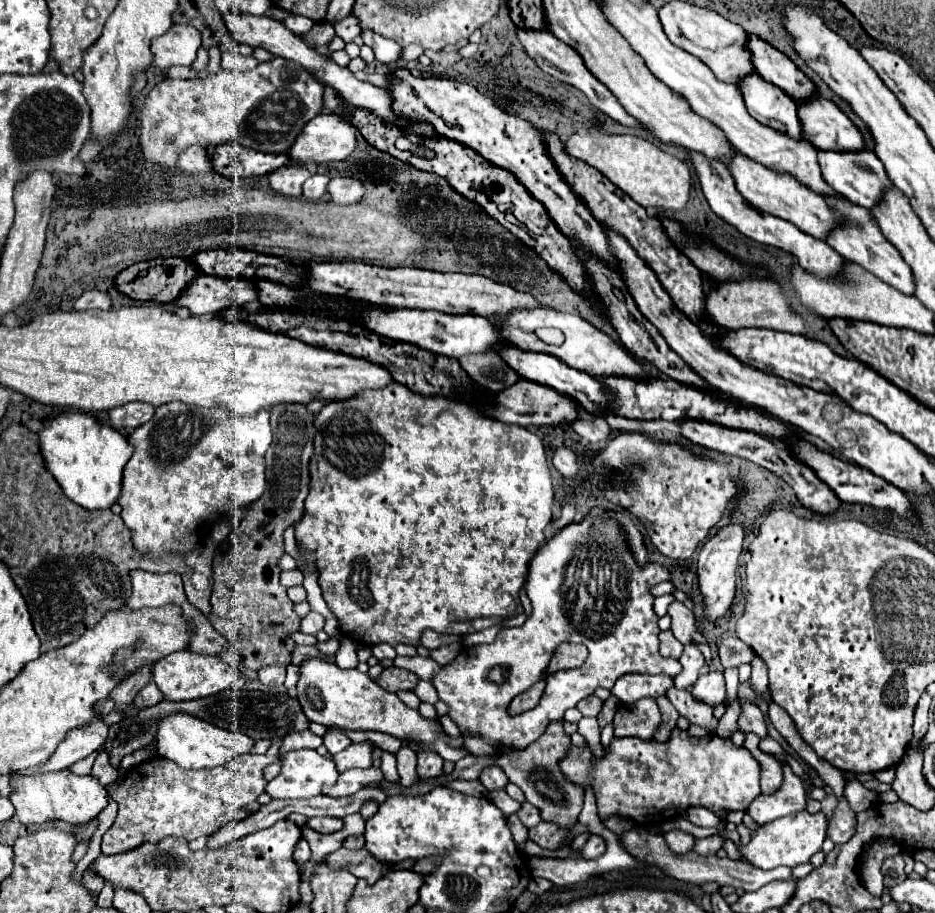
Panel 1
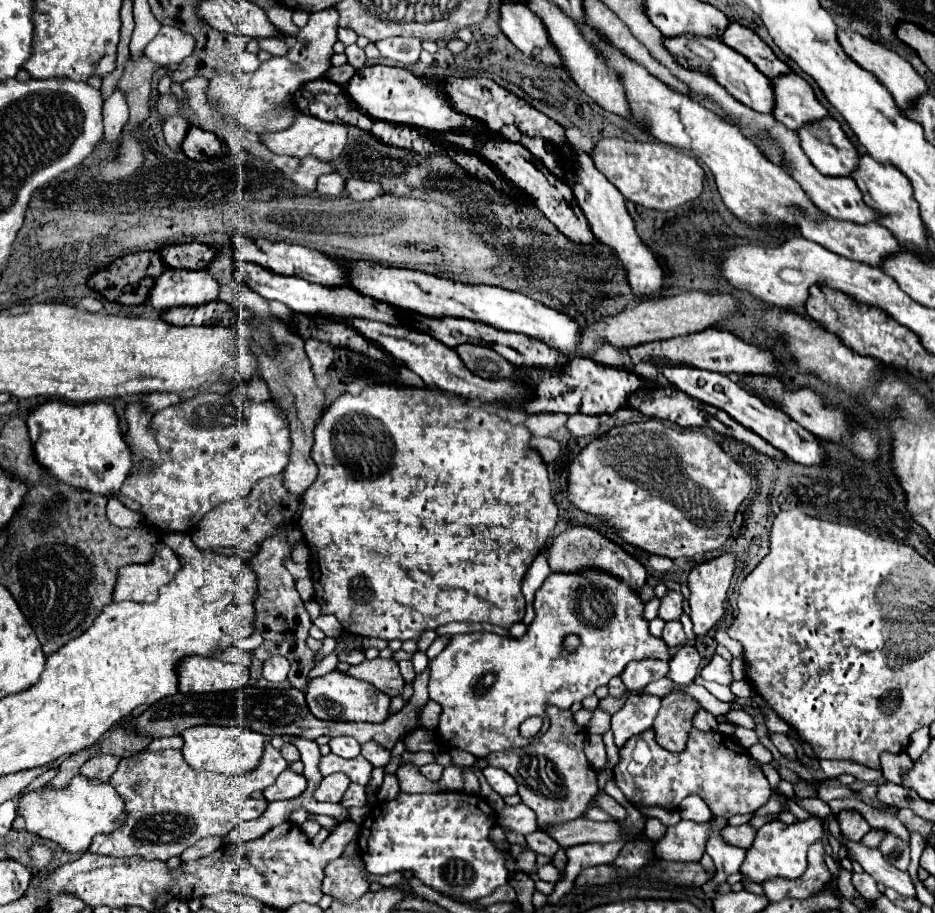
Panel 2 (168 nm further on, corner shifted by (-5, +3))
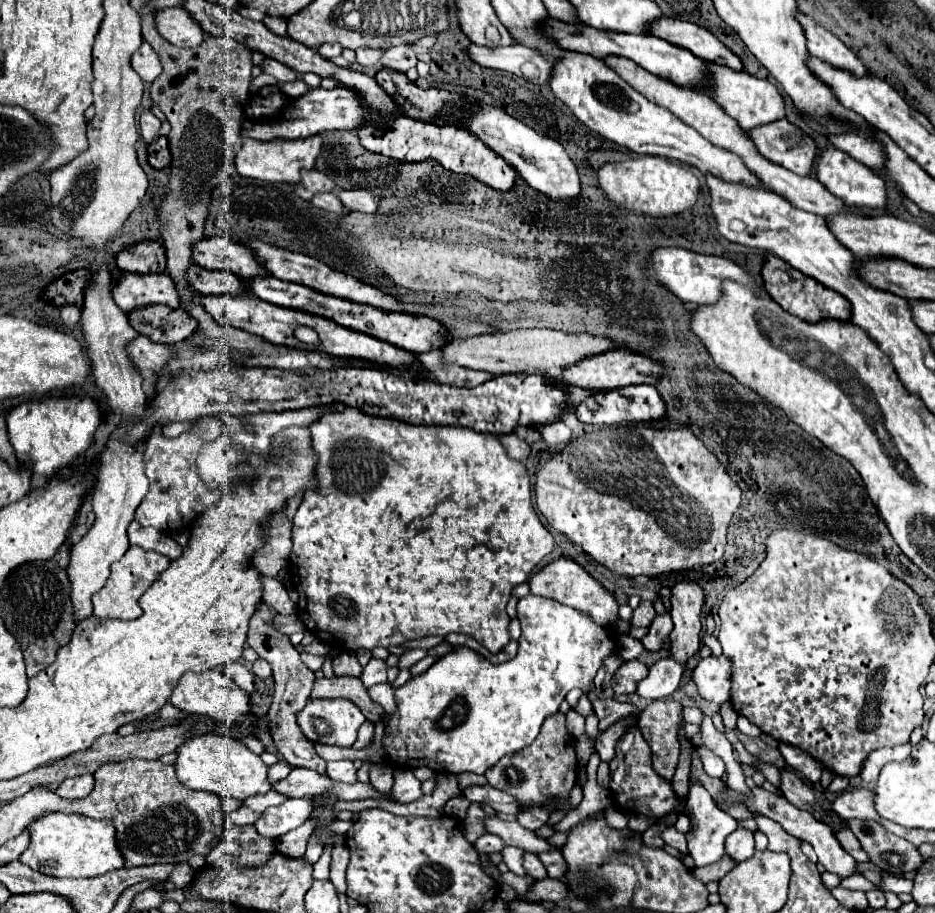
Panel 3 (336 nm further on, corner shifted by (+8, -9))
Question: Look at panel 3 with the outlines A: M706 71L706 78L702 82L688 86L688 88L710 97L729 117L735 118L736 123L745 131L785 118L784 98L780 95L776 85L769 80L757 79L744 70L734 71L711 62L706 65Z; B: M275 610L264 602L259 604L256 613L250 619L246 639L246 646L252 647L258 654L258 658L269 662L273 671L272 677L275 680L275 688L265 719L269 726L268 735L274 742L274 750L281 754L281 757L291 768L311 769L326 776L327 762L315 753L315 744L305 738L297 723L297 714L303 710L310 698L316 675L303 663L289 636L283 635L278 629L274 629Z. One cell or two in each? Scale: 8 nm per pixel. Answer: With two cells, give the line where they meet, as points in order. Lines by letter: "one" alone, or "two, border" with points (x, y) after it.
A: one
B: one

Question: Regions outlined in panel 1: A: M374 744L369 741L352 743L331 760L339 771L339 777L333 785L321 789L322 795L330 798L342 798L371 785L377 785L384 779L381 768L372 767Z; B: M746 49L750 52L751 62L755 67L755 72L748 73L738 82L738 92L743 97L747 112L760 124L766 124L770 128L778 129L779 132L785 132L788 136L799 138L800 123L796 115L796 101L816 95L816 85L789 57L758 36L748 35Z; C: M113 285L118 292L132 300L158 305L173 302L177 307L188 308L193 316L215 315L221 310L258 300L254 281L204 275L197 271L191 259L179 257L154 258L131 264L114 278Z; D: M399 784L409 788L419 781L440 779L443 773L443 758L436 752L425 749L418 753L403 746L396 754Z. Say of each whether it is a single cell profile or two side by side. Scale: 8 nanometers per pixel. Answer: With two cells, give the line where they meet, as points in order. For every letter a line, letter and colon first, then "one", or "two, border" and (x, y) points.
A: two, border (371, 767), (354, 767), (340, 773)
B: two, border (755, 71), (760, 77), (774, 83), (785, 91), (795, 101)
C: two, border (199, 273), (179, 292), (173, 302)
D: two, border (416, 753), (415, 770), (419, 780)

